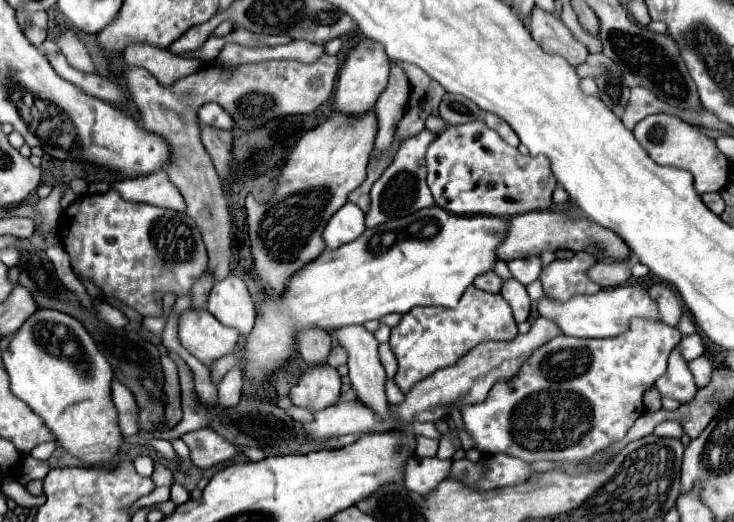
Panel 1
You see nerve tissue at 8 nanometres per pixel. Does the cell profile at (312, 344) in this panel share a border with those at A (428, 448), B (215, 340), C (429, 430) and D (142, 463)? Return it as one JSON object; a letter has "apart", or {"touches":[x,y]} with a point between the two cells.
{"A":"apart","B":"apart","C":"apart","D":"apart"}

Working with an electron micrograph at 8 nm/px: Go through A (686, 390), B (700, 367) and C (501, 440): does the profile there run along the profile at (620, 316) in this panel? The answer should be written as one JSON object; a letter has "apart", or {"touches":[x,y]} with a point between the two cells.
{"A":"apart","B":"apart","C":{"touches":[615,335]}}

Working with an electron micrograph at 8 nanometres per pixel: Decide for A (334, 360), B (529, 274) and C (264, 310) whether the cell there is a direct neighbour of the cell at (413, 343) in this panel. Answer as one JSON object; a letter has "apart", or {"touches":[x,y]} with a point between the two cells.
{"A":"apart","B":"apart","C":{"touches":[440,305]}}

